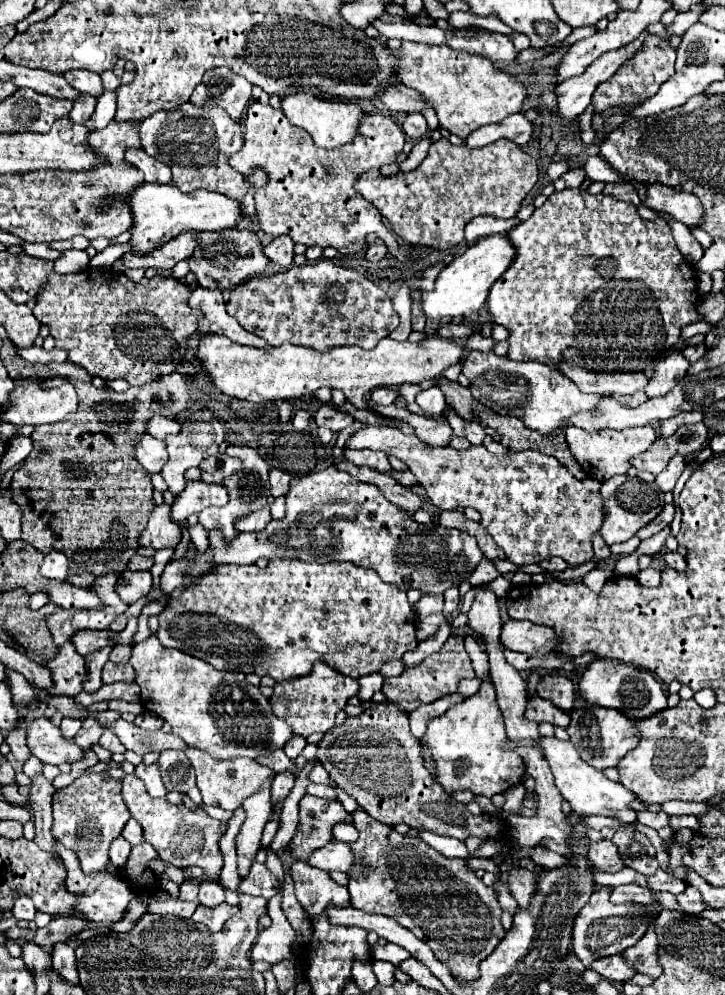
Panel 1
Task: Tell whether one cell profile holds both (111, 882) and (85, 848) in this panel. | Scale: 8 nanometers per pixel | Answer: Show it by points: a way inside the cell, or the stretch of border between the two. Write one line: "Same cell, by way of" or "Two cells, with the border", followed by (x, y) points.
Two cells, with the border (57, 844), (62, 844), (66, 849), (76, 852), (77, 860), (79, 861), (80, 867), (86, 875), (107, 872)

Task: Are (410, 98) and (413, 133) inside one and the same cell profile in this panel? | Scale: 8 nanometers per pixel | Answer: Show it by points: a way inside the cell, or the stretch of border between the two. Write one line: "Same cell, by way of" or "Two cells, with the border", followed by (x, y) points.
Two cells, with the border (405, 114), (421, 113), (426, 118), (427, 125), (429, 127), (429, 130), (431, 131)

